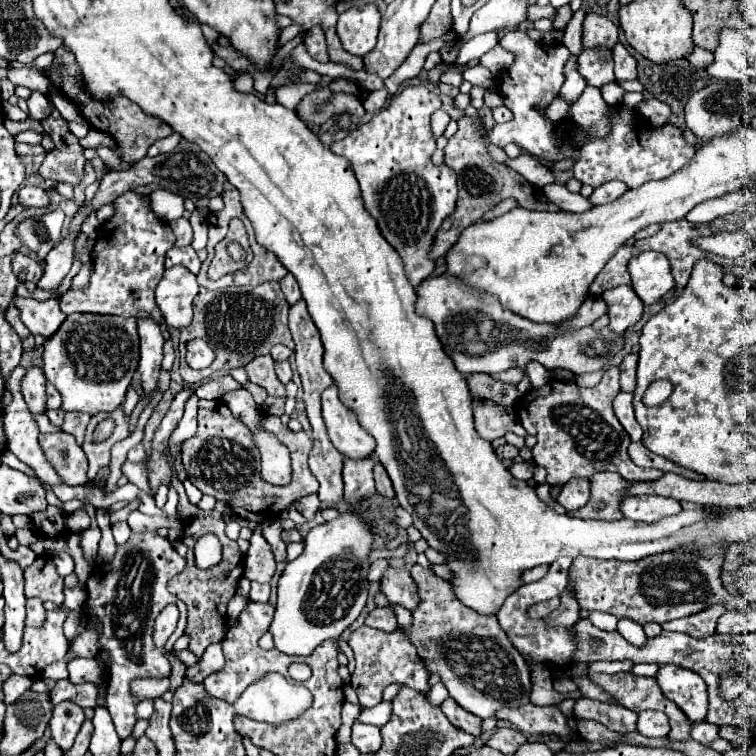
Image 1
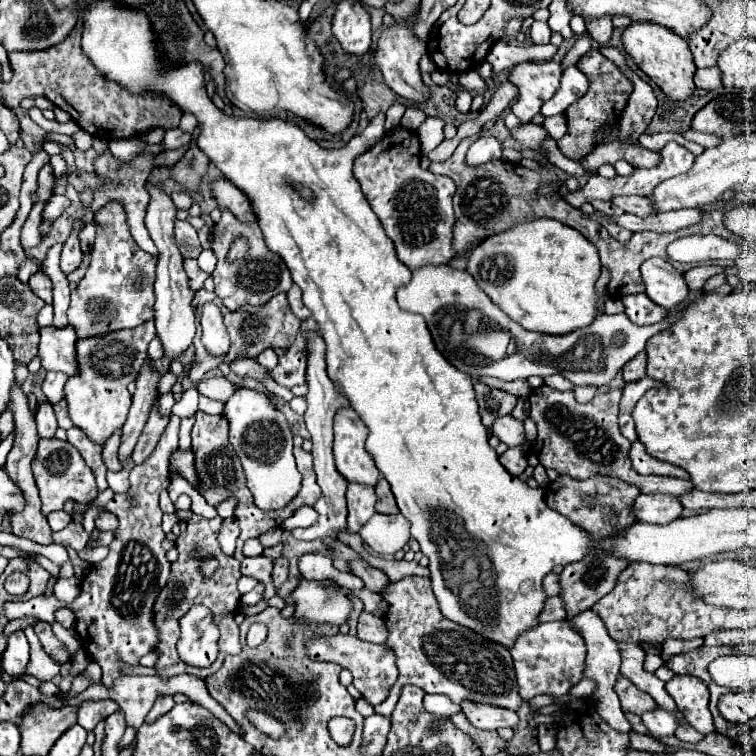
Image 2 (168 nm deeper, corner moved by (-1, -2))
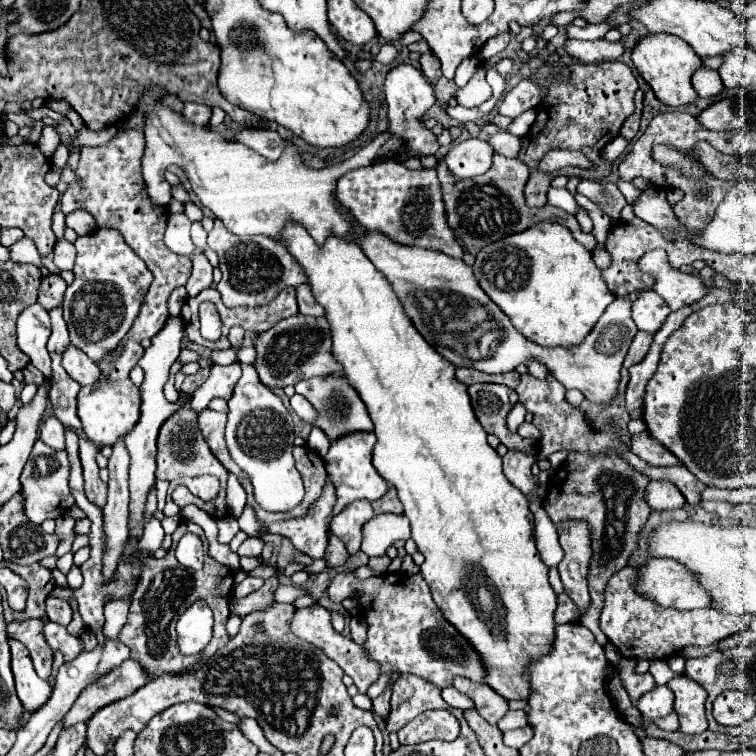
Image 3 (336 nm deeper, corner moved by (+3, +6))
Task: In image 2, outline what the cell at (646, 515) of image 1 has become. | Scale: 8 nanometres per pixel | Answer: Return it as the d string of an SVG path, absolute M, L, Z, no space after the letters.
M641 494L635 500L635 516L639 522L649 524L669 524L677 520L683 512L677 496L669 494Z

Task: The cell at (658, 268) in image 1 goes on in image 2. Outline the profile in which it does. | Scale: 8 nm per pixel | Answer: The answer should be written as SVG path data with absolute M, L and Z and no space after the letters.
M649 258L641 264L645 294L659 306L673 310L689 294L685 278L665 258Z

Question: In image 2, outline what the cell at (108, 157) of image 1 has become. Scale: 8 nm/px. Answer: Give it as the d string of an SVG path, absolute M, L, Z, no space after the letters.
M80 129L72 135L75 146L81 151L87 151L92 147L93 136Z

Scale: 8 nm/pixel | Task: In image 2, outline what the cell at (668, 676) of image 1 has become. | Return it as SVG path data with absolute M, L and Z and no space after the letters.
M675 676L665 684L665 690L675 700L683 718L701 734L713 732L709 712L709 690L695 676Z

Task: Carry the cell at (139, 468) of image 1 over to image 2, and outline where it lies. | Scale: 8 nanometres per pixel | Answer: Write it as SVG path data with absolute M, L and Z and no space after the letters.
M117 430L109 442L103 446L103 462L107 466L107 470L121 470L119 468L119 460L117 460L117 448L119 448L119 440L121 440L121 430Z

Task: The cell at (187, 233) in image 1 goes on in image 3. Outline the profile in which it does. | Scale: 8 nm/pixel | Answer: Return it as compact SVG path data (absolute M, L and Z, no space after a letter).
M171 214L165 230L167 248L183 256L191 256L195 252L195 244L191 242L189 230L191 230L191 220L185 214Z

